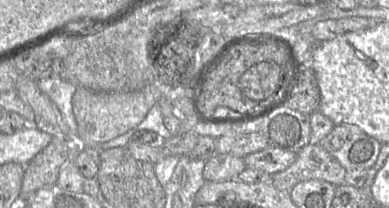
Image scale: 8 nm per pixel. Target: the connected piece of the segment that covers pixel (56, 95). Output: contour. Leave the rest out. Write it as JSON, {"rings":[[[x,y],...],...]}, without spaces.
{"rings":[[[60,76],[39,79],[37,86],[59,109],[67,127],[68,139],[77,140],[77,122],[72,110],[72,98],[76,86],[63,80]]]}

